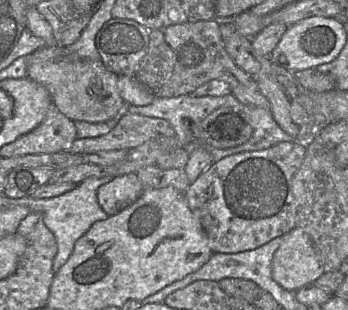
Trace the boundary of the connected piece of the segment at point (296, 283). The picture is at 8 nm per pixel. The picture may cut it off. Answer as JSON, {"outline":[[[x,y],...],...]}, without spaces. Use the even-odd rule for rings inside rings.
{"outline":[[[294,228],[282,236],[283,240],[272,261],[272,277],[284,289],[298,291],[314,283],[324,269],[308,233]]]}

